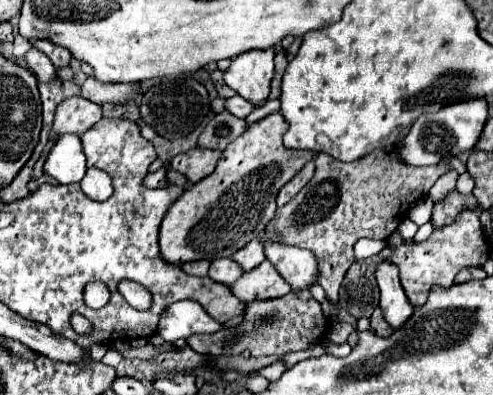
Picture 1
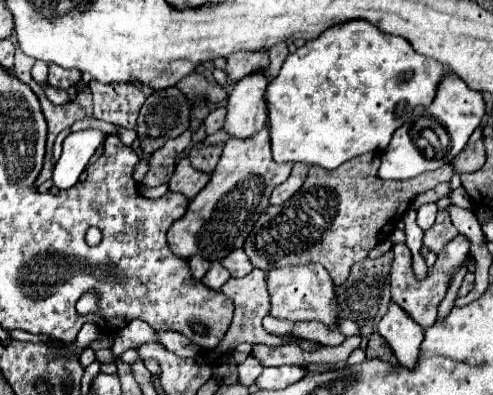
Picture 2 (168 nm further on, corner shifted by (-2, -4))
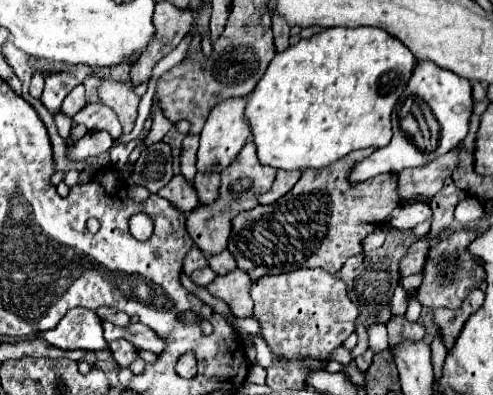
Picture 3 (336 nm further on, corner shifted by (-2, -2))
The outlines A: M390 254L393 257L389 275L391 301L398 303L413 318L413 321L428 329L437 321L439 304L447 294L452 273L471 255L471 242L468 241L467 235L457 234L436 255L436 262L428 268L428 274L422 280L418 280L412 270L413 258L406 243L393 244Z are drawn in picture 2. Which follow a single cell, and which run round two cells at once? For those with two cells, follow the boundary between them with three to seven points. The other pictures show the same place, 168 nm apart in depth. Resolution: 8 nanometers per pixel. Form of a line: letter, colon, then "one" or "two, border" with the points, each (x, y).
A: one

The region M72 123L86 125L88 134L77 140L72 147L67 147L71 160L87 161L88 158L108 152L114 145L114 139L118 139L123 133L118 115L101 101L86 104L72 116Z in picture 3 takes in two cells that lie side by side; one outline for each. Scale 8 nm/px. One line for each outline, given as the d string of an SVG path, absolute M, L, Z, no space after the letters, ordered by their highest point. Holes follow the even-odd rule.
M101 101L86 104L80 112L72 116L72 123L84 124L88 127L88 131L104 130L113 139L118 139L123 133L118 115Z
M104 130L88 131L88 134L77 140L72 147L67 147L67 153L71 160L87 161L88 158L98 157L111 150L114 141Z

